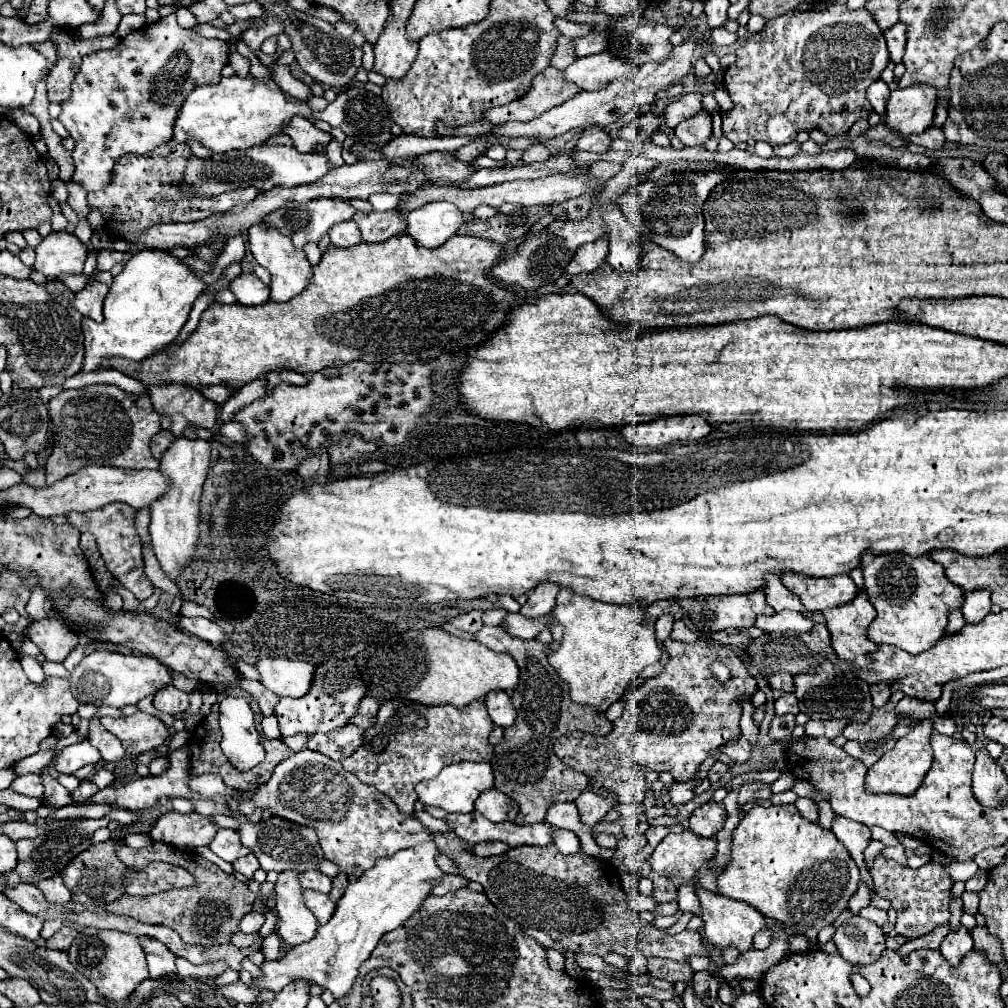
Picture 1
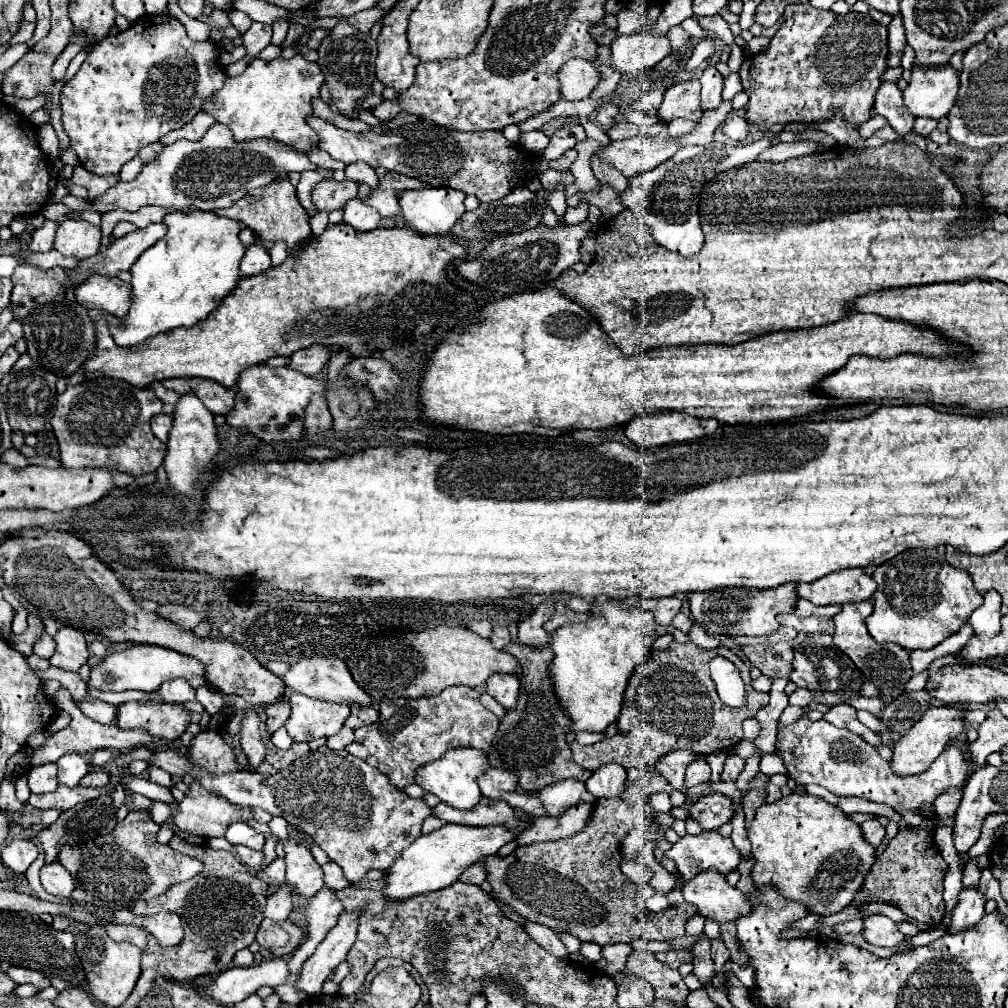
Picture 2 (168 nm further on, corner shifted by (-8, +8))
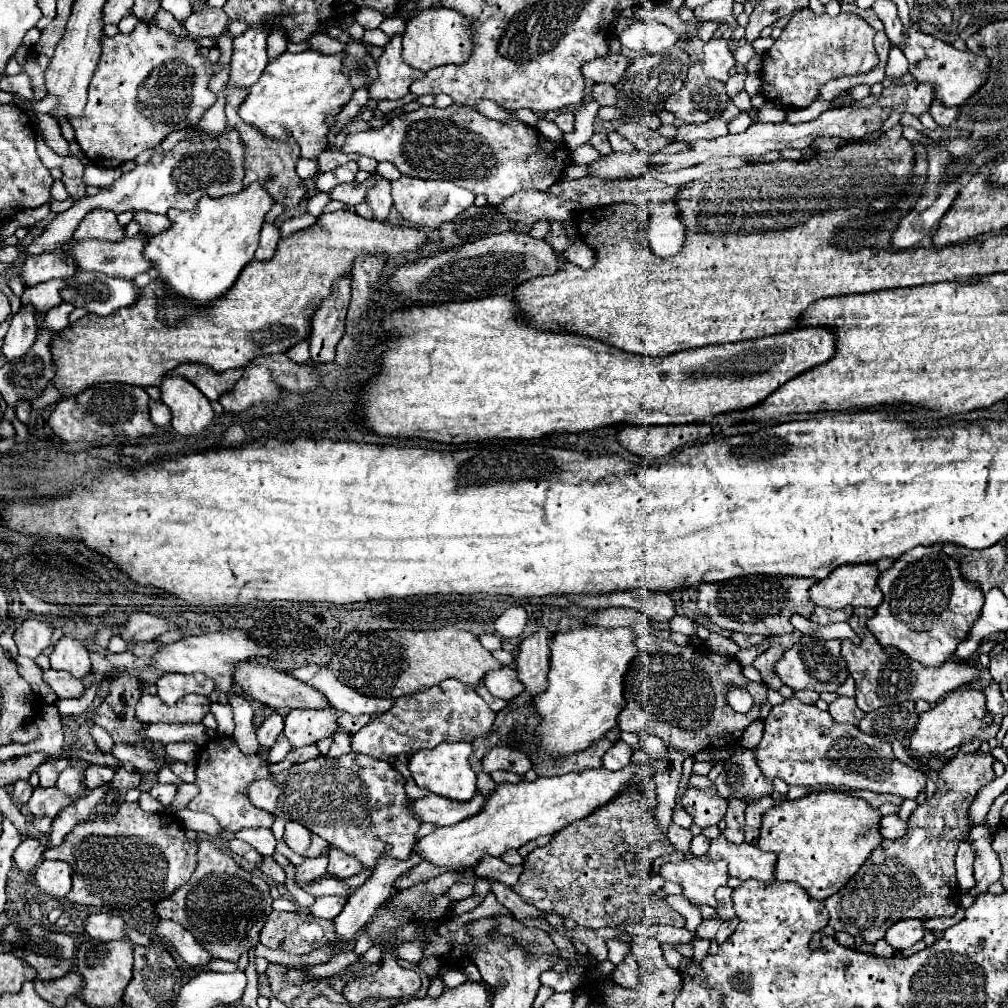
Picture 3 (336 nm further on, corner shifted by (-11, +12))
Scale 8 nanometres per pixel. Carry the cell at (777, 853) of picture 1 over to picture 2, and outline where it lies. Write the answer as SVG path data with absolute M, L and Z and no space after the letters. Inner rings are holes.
M790 793L774 803L764 803L756 809L756 817L748 827L748 839L752 841L752 855L756 859L752 867L752 879L758 887L776 887L784 899L806 905L812 915L834 915L852 903L852 897L860 891L868 869L874 865L874 847L862 839L860 827L852 823L840 807L826 803L814 795Z

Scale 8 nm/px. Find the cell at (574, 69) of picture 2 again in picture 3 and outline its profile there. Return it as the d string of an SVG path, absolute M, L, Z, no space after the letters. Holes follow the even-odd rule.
M609 53L605 57L593 59L583 65L583 77L591 79L593 83L611 83L615 85L621 77L623 71L629 67L631 59L625 57L623 53Z

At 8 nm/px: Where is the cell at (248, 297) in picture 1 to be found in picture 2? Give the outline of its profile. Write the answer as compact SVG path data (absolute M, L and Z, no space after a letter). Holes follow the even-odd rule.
M250 245L242 257L240 273L242 273L242 277L252 277L252 275L264 273L268 267L270 267L268 251L260 245Z

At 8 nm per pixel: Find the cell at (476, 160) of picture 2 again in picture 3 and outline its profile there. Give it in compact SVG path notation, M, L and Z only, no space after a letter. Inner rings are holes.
M451 105L447 109L437 107L421 107L413 113L405 113L393 121L389 121L383 129L369 129L365 133L347 135L347 143L341 147L343 153L359 153L365 157L373 157L377 161L393 163L401 173L421 179L443 179L453 181L459 187L473 191L475 195L483 193L491 205L499 205L505 197L523 191L537 189L547 191L553 183L557 183L571 165L569 149L563 141L551 141L543 133L533 127L519 123L517 119L511 123L493 121L483 117L477 109L467 109L467 105Z

